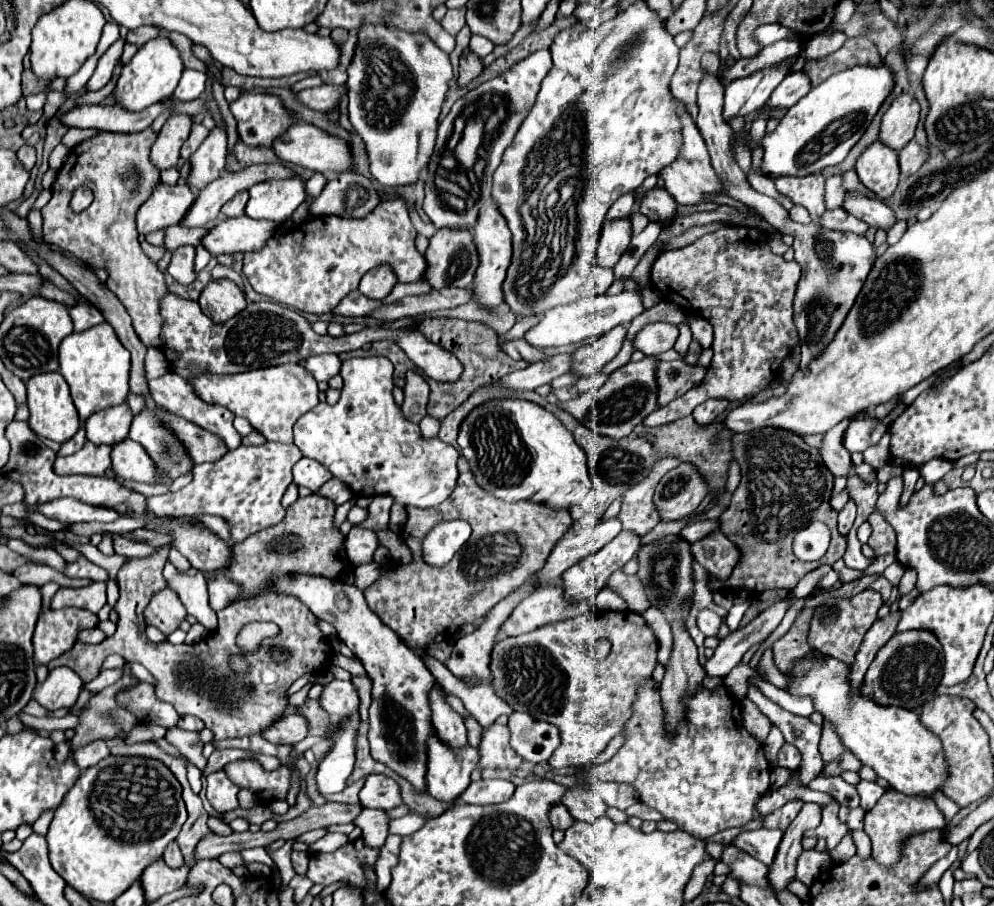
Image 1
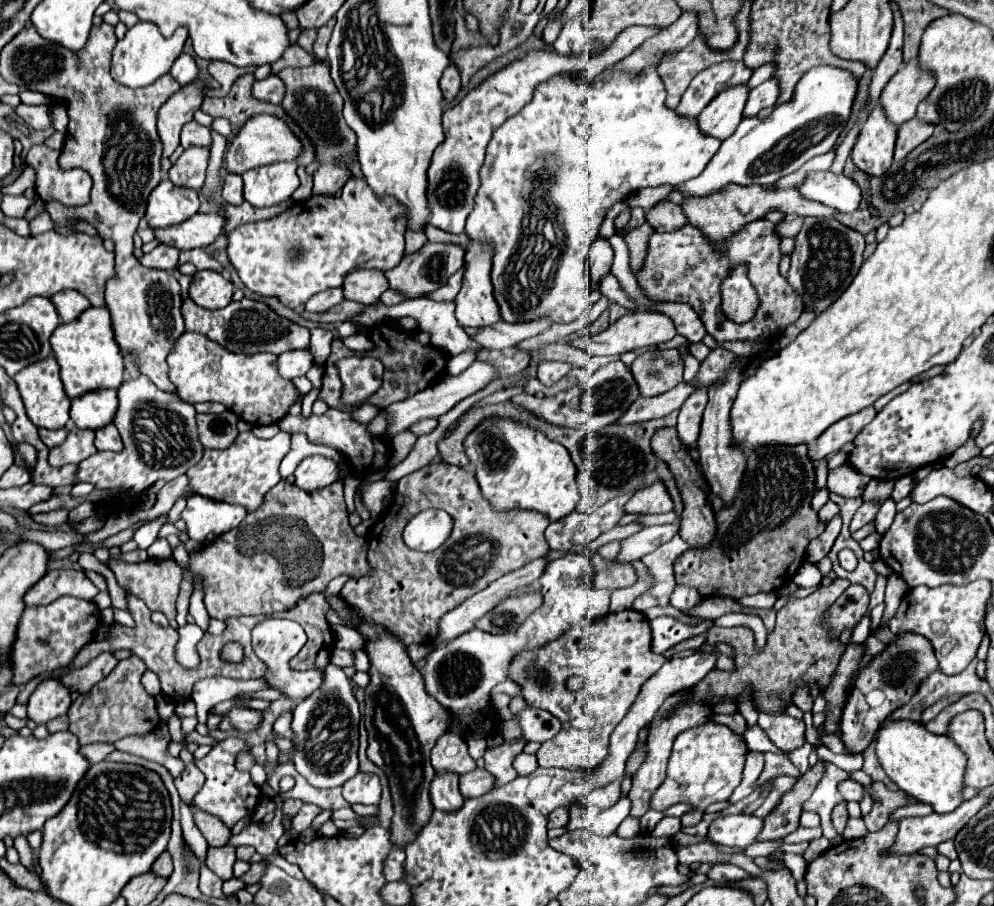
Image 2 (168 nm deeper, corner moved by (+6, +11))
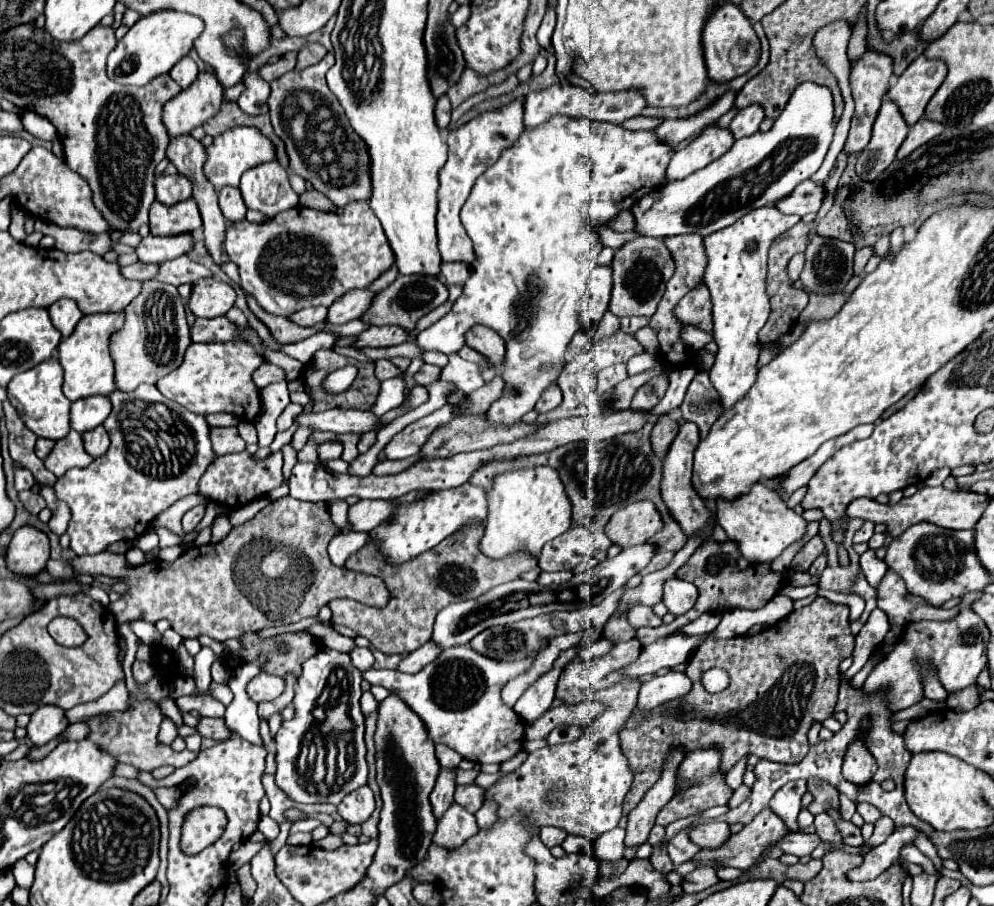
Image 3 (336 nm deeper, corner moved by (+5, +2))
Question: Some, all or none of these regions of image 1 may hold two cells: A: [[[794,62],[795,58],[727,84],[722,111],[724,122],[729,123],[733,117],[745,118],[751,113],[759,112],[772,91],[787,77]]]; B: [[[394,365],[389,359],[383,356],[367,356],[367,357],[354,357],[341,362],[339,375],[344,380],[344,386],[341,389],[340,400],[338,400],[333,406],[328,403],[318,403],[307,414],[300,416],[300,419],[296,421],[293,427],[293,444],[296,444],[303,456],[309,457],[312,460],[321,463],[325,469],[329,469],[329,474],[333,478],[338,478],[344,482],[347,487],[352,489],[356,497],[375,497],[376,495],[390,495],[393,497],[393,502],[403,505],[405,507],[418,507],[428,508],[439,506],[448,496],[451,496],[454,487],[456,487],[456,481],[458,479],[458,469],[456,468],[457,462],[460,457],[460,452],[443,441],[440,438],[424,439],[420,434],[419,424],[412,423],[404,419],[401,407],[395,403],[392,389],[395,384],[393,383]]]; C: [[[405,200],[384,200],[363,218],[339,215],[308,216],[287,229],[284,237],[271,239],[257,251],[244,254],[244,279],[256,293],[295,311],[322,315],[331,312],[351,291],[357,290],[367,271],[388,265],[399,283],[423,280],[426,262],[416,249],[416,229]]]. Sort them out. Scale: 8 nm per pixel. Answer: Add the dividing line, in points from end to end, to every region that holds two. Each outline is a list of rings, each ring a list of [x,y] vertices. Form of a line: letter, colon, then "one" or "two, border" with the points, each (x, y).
A: one
B: one
C: one

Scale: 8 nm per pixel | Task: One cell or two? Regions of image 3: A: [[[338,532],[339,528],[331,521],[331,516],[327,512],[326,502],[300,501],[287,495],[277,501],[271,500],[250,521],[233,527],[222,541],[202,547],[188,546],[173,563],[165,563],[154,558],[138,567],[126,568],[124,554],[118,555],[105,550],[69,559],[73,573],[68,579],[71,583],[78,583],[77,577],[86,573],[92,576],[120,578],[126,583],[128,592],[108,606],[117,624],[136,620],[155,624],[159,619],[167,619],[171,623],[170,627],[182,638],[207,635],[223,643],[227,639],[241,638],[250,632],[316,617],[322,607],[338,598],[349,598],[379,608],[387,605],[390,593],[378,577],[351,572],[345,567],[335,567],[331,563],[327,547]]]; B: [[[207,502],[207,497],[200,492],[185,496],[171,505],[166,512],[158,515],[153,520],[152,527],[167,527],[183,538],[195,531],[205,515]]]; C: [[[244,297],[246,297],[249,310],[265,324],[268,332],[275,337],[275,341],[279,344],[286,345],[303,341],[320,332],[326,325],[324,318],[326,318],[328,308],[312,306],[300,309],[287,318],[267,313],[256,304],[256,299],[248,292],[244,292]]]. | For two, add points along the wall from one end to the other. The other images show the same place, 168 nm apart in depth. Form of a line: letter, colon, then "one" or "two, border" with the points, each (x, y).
A: one
B: two, border (204, 505), (196, 504), (181, 518), (181, 528), (186, 533)
C: two, border (287, 318), (303, 327), (310, 327), (319, 322), (324, 322)

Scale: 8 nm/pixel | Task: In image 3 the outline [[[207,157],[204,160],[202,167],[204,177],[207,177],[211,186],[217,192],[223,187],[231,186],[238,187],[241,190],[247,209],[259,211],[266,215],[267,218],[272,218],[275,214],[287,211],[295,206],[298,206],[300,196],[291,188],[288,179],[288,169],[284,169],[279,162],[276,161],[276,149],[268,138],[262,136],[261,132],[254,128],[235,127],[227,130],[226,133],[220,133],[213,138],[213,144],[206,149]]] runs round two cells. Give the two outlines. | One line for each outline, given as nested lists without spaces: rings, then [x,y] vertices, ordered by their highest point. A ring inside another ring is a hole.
[[[243,126],[227,130],[226,133],[214,137],[213,144],[206,149],[206,154],[202,167],[203,174],[217,192],[226,186],[238,187],[241,175],[245,171],[256,165],[276,160],[276,149],[271,141],[262,136],[259,130]]]
[[[276,160],[245,171],[238,189],[247,209],[254,209],[272,218],[279,212],[298,206],[300,196],[291,188],[288,172]]]

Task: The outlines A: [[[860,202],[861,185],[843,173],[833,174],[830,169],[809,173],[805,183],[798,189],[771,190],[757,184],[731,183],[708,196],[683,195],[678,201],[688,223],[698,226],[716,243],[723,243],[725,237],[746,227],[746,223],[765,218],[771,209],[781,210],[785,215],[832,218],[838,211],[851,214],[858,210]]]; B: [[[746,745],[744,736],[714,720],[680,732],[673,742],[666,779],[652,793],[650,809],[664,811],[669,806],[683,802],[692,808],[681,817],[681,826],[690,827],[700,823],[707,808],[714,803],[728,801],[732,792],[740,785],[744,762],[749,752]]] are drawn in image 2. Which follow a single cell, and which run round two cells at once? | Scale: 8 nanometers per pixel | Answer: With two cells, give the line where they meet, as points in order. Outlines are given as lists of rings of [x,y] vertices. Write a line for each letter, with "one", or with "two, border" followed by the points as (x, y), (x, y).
A: two, border (796, 190), (809, 199), (818, 200), (838, 210)
B: one

